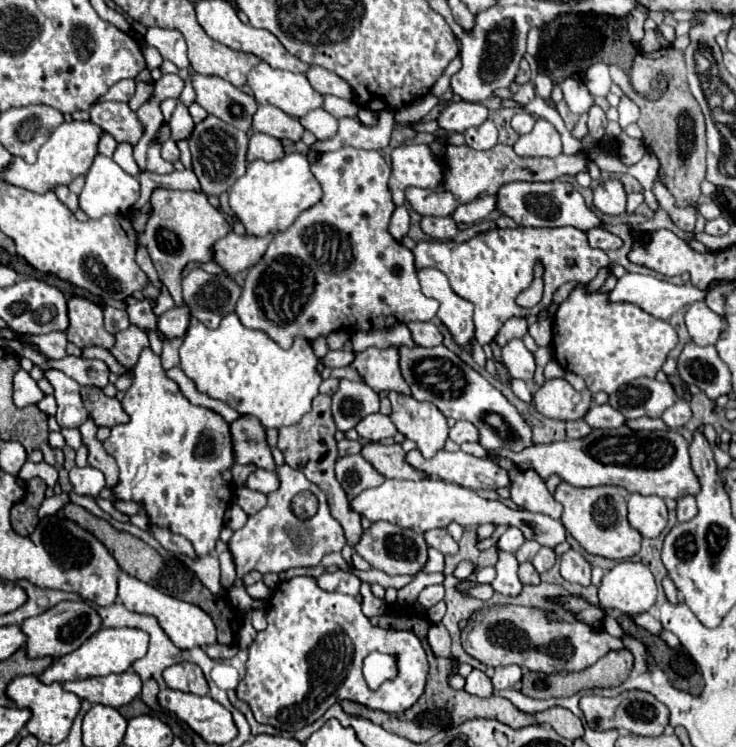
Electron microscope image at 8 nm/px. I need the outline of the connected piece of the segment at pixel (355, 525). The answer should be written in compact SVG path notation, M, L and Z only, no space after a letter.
M316 395L312 401L312 411L306 413L298 423L288 425L288 427L280 427L278 433L280 433L278 449L284 453L286 463L290 467L296 467L298 471L302 471L312 483L316 483L326 493L332 517L342 525L346 543L350 547L354 547L360 541L364 529L360 525L360 515L356 515L356 511L350 511L346 493L334 475L334 463L338 459L338 451L336 451L336 441L334 441L336 427L334 427L332 413L330 413L330 395Z

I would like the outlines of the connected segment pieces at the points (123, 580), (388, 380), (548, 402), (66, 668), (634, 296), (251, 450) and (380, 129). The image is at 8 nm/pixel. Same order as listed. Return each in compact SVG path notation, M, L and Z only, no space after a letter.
M120 573L118 577L118 597L124 603L124 607L132 613L142 613L142 615L152 615L158 619L160 627L164 629L164 633L170 637L170 641L178 647L178 649L192 649L192 647L206 647L216 643L216 627L210 619L210 615L206 615L200 607L186 603L186 601L178 601L174 597L168 597L164 593L160 593L158 589L150 587L148 583L138 581L136 577L128 575L128 573Z
M368 347L362 353L354 353L354 361L350 363L350 367L356 369L362 381L370 385L376 393L396 391L410 395L410 387L408 383L404 383L400 371L400 353L396 347Z
M548 379L534 391L534 407L538 413L550 419L582 419L584 411L592 405L592 393L588 389L576 391L566 379Z
M100 629L96 631L90 639L86 639L76 651L56 659L38 679L46 685L58 681L78 681L78 679L90 679L90 677L100 677L100 675L110 675L110 673L124 673L136 659L144 657L148 649L148 633L140 629Z
M626 273L608 293L612 303L634 303L656 319L668 319L684 305L704 299L704 291L694 285L672 285L652 275Z
M242 415L238 421L230 423L230 427L232 427L236 463L254 463L260 469L276 471L270 447L266 445L266 431L256 417Z
M382 111L376 127L364 127L360 121L356 121L352 117L344 117L338 121L336 137L332 137L328 141L316 141L310 149L318 151L318 153L338 151L342 147L380 151L380 149L388 147L392 129L394 129L394 113L392 111Z

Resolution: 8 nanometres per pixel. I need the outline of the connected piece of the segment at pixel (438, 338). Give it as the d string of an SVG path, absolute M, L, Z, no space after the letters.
M408 323L410 331L412 331L412 339L420 345L420 347L436 347L442 345L442 333L438 331L438 327L434 323Z

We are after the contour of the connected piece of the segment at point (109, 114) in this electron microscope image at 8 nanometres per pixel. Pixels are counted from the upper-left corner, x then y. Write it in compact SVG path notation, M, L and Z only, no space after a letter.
M106 101L90 109L90 119L110 133L118 143L130 143L132 147L140 141L144 127L128 103Z

